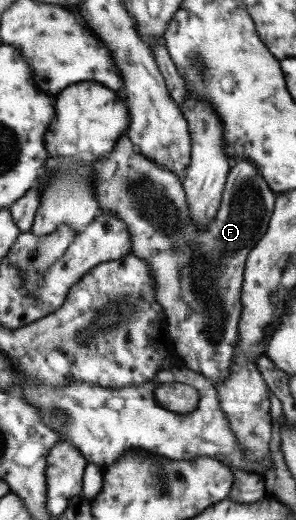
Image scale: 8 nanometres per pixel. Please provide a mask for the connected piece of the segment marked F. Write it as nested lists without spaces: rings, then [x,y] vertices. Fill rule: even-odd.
[[[123,132],[119,136],[119,141],[117,141],[113,150],[105,157],[105,159],[94,163],[94,173],[92,174],[94,175],[94,193],[98,198],[98,213],[111,213],[111,215],[115,215],[119,221],[123,221],[123,225],[125,225],[130,232],[131,254],[135,257],[144,259],[150,265],[150,270],[154,277],[155,297],[164,309],[164,317],[169,326],[167,329],[167,343],[171,345],[174,354],[181,358],[187,369],[200,373],[216,388],[218,383],[223,381],[224,377],[228,376],[230,365],[232,364],[231,358],[233,358],[233,351],[236,346],[238,332],[236,326],[238,325],[238,319],[240,316],[240,287],[242,284],[242,275],[247,253],[249,253],[250,249],[255,247],[259,238],[266,232],[274,208],[275,193],[269,189],[265,180],[259,175],[255,166],[247,160],[247,158],[239,158],[239,160],[230,166],[228,174],[226,175],[226,182],[224,183],[224,188],[220,195],[220,204],[217,212],[215,212],[215,216],[213,216],[213,220],[211,220],[205,228],[195,228],[190,220],[189,209],[184,198],[182,184],[177,180],[175,174],[169,170],[163,169],[163,167],[158,166],[157,164],[151,163],[145,155],[140,154],[136,148],[134,148],[133,143],[131,143],[127,137],[128,135]]]

